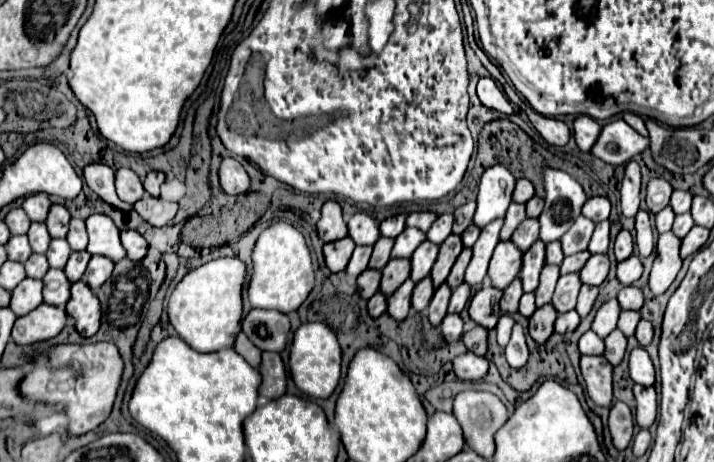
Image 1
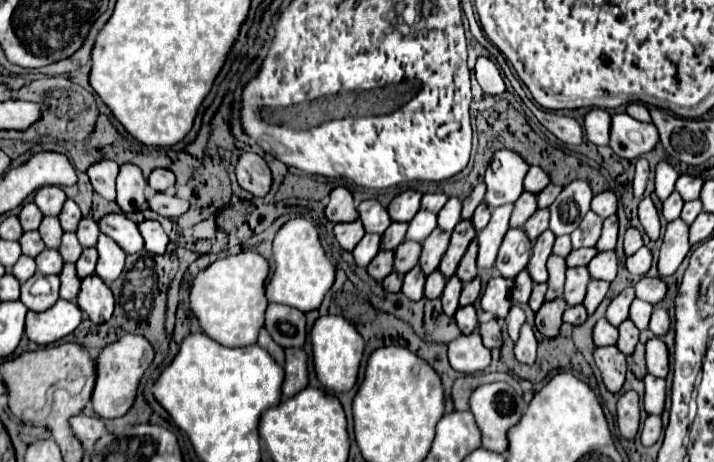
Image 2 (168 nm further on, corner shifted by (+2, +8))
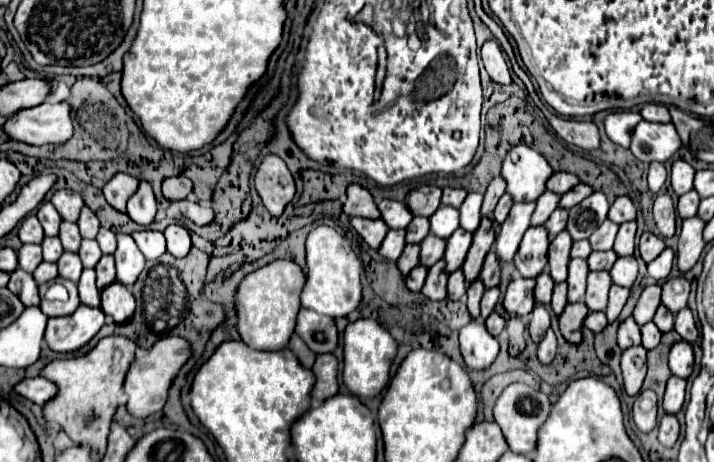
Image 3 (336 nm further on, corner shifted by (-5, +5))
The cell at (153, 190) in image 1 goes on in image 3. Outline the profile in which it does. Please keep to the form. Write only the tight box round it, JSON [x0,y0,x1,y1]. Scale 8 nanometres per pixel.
[162,177,192,201]

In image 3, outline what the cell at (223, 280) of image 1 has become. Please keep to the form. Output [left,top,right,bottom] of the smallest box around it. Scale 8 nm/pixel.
[236,261,304,351]

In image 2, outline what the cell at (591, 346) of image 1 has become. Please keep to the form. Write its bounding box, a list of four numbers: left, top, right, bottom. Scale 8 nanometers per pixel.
[593,318,617,346]

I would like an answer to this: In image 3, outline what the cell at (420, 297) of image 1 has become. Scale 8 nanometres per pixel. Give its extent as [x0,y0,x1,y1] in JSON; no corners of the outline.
[448,269,466,299]

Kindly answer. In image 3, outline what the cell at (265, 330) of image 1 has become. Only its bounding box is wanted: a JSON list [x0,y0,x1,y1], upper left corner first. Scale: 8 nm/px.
[296,309,340,353]

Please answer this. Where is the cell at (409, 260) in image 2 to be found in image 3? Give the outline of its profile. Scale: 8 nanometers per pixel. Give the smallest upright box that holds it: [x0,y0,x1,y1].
[420,235,446,267]

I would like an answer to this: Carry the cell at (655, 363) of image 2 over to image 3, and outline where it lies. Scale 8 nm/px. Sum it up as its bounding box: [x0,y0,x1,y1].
[668,341,694,379]

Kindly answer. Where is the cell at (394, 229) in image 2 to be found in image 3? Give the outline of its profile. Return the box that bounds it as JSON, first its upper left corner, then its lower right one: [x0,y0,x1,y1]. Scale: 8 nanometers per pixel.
[406,217,430,243]

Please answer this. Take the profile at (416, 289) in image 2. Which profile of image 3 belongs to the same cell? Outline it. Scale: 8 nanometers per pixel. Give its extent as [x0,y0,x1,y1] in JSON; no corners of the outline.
[422,261,448,301]

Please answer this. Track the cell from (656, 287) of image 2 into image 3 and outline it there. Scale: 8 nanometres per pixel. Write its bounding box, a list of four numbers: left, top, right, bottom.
[662,277,690,311]

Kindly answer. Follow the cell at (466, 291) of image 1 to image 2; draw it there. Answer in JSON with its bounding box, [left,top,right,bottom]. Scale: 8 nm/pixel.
[459,278,481,306]

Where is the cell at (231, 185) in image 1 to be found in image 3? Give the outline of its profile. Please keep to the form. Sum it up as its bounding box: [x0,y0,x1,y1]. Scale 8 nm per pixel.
[256,155,296,217]

